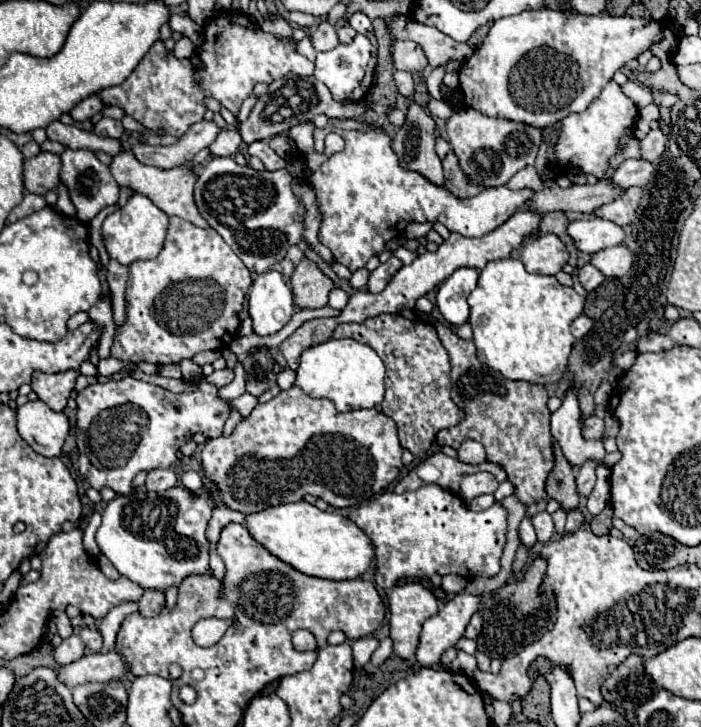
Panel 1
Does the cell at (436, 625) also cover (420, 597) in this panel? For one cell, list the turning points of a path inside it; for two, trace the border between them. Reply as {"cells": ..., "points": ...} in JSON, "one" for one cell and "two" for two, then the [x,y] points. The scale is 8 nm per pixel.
{"cells":"two","points":[[414,660],[417,648],[419,647],[423,624],[431,616],[437,614],[441,604]]}

